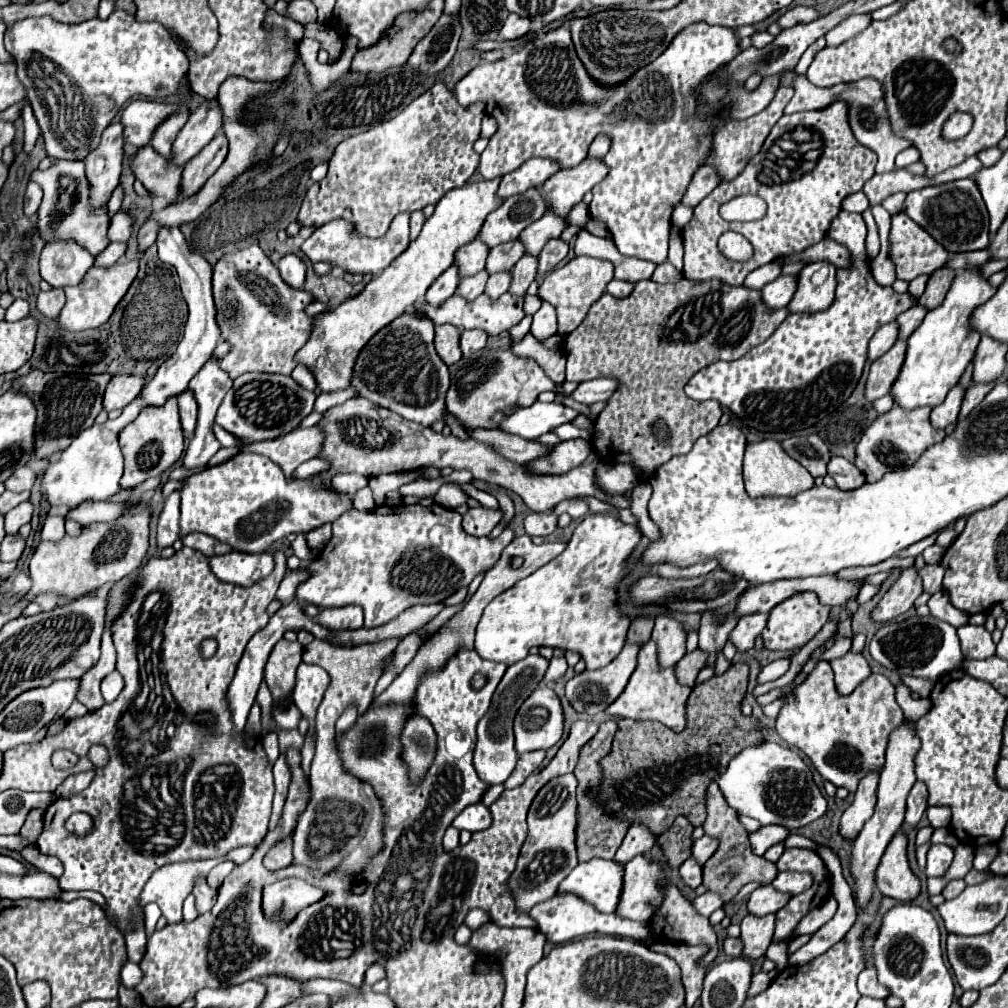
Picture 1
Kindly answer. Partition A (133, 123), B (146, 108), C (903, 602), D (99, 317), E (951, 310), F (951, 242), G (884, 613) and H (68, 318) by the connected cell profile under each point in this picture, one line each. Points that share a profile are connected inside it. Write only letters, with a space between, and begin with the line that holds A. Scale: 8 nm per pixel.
A B
C G
D H
E
F

